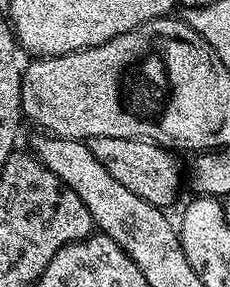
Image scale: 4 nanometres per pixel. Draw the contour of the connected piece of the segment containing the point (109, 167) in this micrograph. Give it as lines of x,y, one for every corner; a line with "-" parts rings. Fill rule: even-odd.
94,137
87,140
87,145
90,153
94,153
98,162
106,168
106,173
126,185
130,193
138,193
138,197
161,209
168,209
175,201
176,194
180,191
180,163
169,148
159,147
157,143
150,143
147,139
122,137

